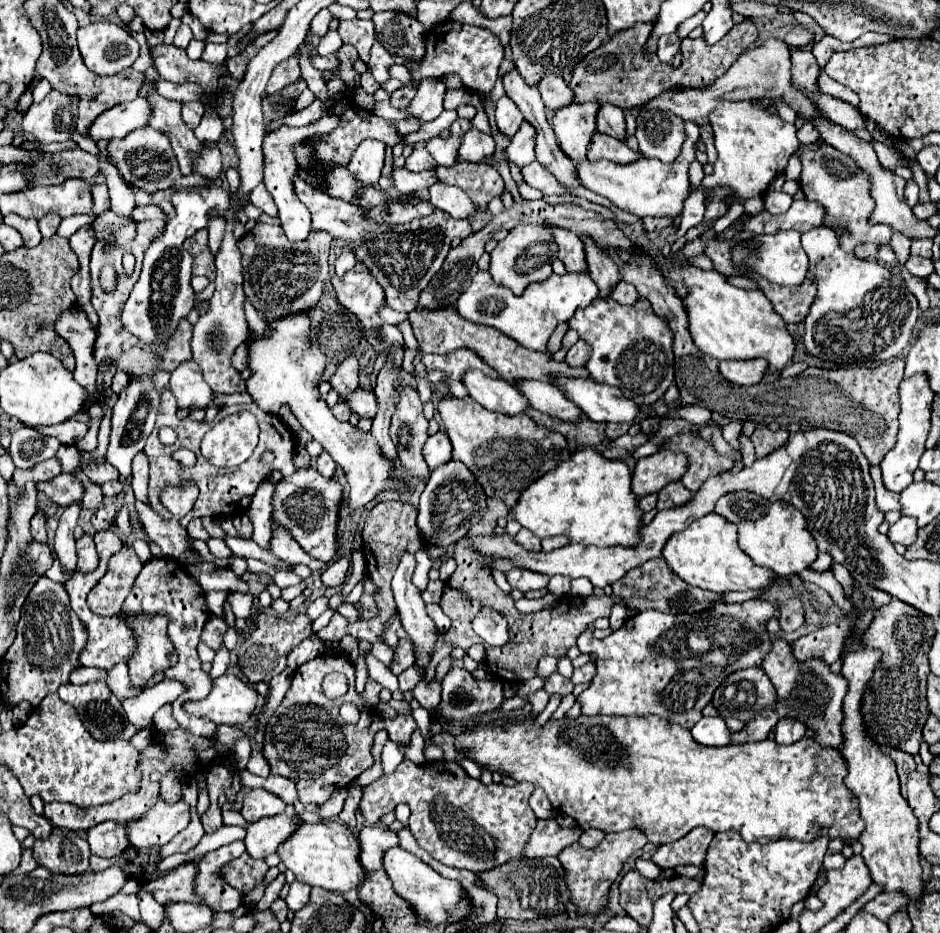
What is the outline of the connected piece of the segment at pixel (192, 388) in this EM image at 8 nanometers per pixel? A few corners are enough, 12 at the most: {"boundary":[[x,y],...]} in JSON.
{"boundary":[[194,361],[170,375],[178,407],[206,407],[212,389]]}

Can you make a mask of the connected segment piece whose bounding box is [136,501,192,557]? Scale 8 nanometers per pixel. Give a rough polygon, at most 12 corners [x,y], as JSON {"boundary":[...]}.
{"boundary":[[146,503],[136,511],[164,557],[180,557],[190,545],[186,527],[160,519]]}

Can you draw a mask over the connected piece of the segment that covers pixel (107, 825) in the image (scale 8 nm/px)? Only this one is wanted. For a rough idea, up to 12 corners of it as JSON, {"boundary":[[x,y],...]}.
{"boundary":[[104,821],[88,831],[90,851],[112,859],[128,847],[124,825]]}

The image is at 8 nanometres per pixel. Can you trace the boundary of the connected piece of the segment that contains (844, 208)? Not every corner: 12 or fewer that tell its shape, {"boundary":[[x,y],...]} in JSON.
{"boundary":[[820,145],[800,153],[800,187],[844,225],[844,251],[888,244],[891,228],[870,225],[868,173]]}

